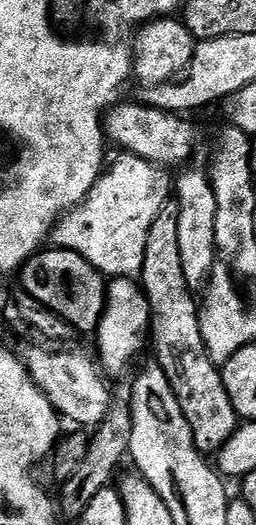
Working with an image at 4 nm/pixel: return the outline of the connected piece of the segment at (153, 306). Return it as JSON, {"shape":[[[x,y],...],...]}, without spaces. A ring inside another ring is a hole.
{"shape":[[[170,199],[155,215],[155,223],[151,223],[151,231],[147,231],[147,247],[143,250],[143,271],[139,284],[149,300],[149,311],[155,324],[151,329],[151,349],[157,352],[155,364],[167,375],[167,383],[171,383],[171,391],[175,391],[175,399],[179,399],[179,407],[183,407],[183,415],[187,415],[187,423],[191,423],[191,435],[195,439],[195,447],[202,455],[216,455],[231,439],[237,430],[239,418],[231,399],[227,395],[227,387],[221,378],[221,369],[211,359],[207,347],[203,343],[199,301],[194,290],[190,289],[187,278],[183,275],[183,262],[179,256],[179,207],[176,200]]]}

